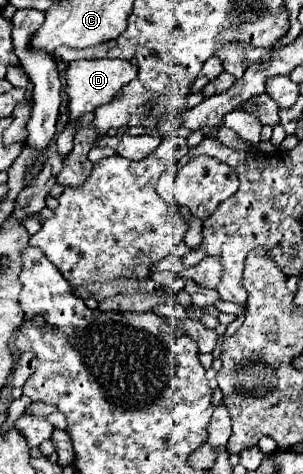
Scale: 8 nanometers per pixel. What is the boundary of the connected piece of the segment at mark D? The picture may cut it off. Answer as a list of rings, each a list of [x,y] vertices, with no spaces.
[[[73,60],[69,62],[69,68],[67,68],[69,116],[77,120],[83,112],[93,112],[97,106],[107,104],[133,78],[137,78],[137,66],[125,60]]]

